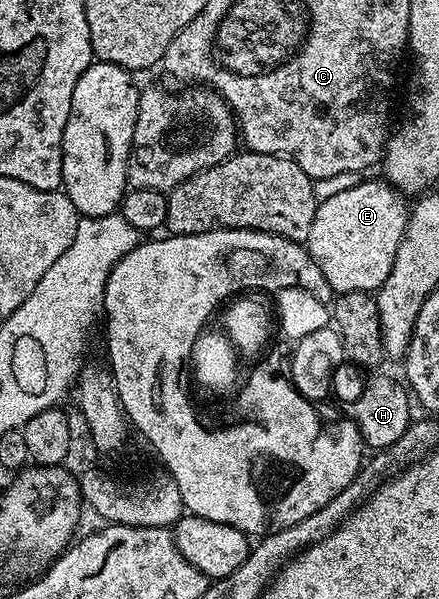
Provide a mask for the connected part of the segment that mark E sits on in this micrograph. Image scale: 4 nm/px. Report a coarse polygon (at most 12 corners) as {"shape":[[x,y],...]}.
{"shape":[[362,180],[317,203],[309,255],[337,294],[376,292],[406,199]]}

